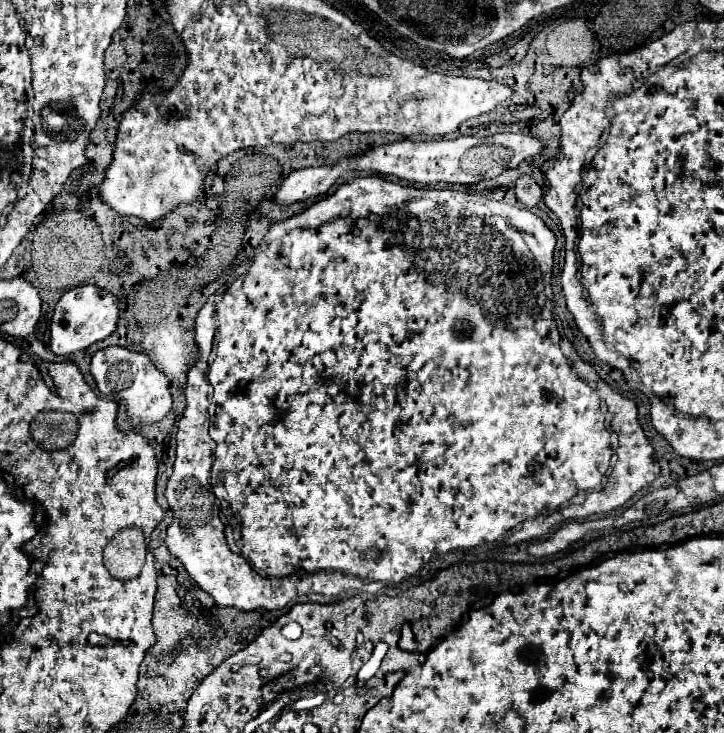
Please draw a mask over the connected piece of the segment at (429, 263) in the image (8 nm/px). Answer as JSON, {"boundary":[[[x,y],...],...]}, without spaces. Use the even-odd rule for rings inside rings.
{"boundary":[[[379,175],[357,177],[355,181],[341,185],[333,195],[311,205],[301,215],[295,215],[289,221],[281,223],[279,227],[283,229],[283,233],[295,230],[269,243],[263,253],[253,259],[249,271],[237,281],[233,281],[233,285],[225,291],[225,297],[217,303],[217,307],[215,297],[209,297],[195,319],[195,343],[199,355],[187,375],[187,405],[177,423],[177,459],[165,491],[167,503],[173,509],[173,523],[167,527],[165,543],[169,551],[185,565],[191,579],[195,579],[199,587],[217,601],[217,605],[237,607],[243,611],[259,607],[275,611],[283,609],[293,597],[310,593],[337,597],[349,591],[349,575],[343,573],[361,577],[363,593],[397,595],[433,579],[441,569],[447,569],[453,563],[475,561],[477,549],[469,547],[477,547],[489,541],[503,543],[505,537],[517,533],[523,527],[523,521],[533,521],[533,517],[549,517],[553,513],[577,513],[577,519],[585,519],[589,515],[619,509],[639,489],[647,487],[661,471],[659,463],[655,461],[655,451],[637,421],[637,405],[631,399],[615,393],[595,373],[595,369],[577,355],[569,340],[564,339],[561,342],[553,311],[551,307],[547,307],[541,263],[533,255],[533,245],[537,247],[535,251],[545,251],[545,247],[549,245],[547,259],[553,257],[555,235],[545,225],[545,221],[533,215],[529,209],[487,199],[477,191],[459,189],[425,189],[423,197],[427,199],[427,203],[425,211],[421,211],[421,217],[415,217],[411,213],[377,216],[385,215],[411,199],[417,199],[419,195],[419,189],[403,187]],[[217,325],[217,353],[213,365],[209,367],[207,361],[213,349]],[[588,383],[597,383],[597,387],[592,388]],[[241,555],[258,573],[251,569],[247,561],[243,561]]]}

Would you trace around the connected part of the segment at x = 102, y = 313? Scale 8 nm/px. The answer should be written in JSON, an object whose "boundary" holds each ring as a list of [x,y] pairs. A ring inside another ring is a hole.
{"boundary":[[[79,285],[69,289],[57,303],[51,321],[51,351],[55,355],[69,355],[83,351],[95,341],[109,337],[117,329],[119,303],[117,297],[95,285]]]}

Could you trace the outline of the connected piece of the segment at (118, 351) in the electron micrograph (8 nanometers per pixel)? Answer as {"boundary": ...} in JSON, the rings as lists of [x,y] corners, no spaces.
{"boundary":[[[107,347],[93,355],[91,375],[97,381],[99,391],[107,399],[115,399],[127,405],[127,413],[135,425],[161,421],[173,407],[173,397],[169,393],[167,377],[151,363],[147,355],[129,351],[125,347]]]}

